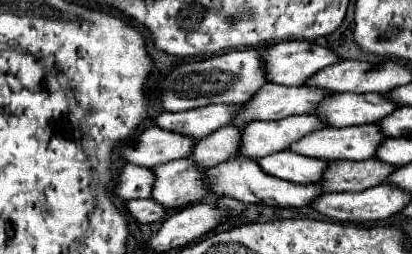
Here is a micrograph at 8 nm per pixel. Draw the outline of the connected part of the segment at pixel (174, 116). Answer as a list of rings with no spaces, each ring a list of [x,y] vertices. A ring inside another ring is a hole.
[[[207,105],[183,113],[161,113],[155,119],[155,127],[181,133],[191,139],[203,139],[205,135],[229,125],[239,105]]]

